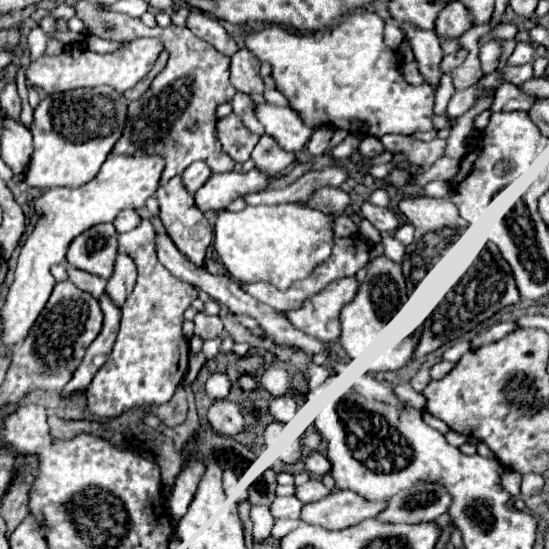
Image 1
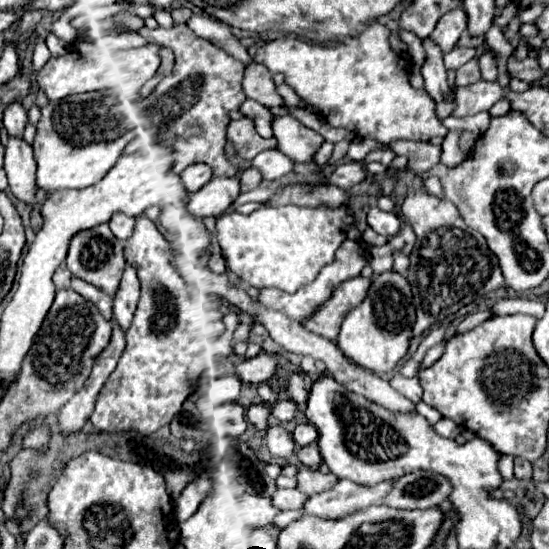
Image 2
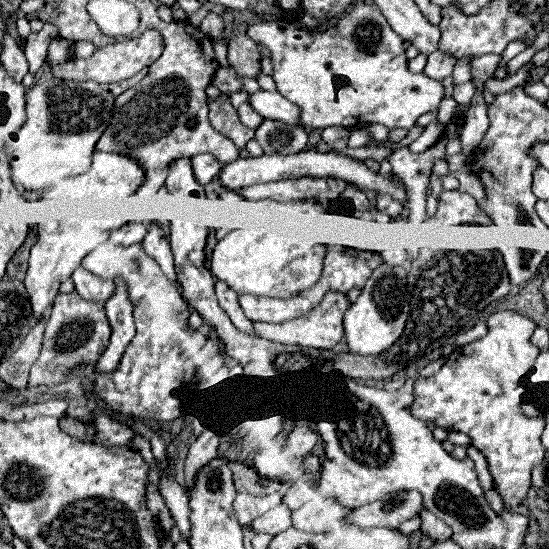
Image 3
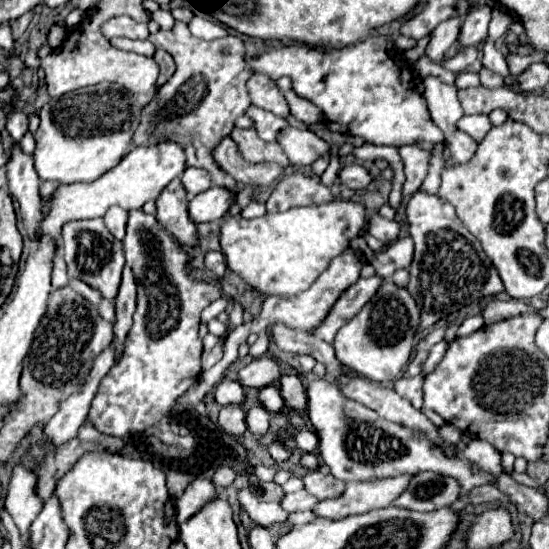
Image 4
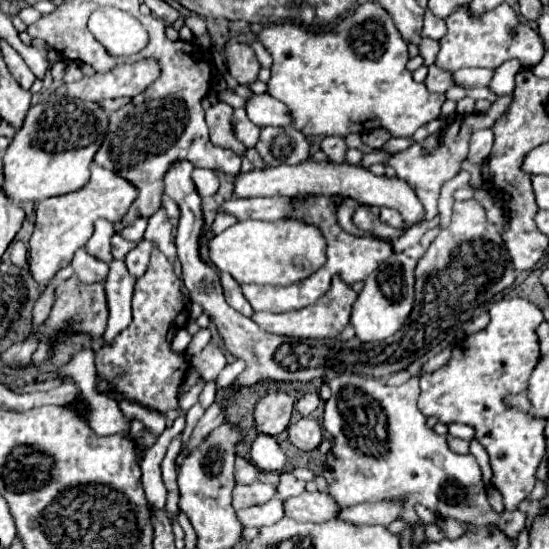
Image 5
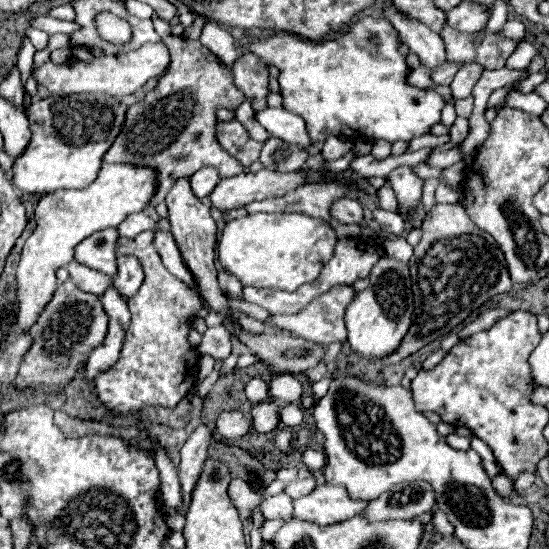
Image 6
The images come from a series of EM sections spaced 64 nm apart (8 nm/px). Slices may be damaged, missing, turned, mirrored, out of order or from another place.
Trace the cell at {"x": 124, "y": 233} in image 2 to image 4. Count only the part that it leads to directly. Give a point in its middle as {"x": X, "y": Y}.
{"x": 116, "y": 219}

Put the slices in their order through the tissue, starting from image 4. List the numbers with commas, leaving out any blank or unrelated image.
4, 2, 1, 6, 3, 5

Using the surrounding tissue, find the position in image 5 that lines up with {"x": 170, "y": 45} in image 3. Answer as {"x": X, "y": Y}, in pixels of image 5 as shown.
{"x": 172, "y": 62}

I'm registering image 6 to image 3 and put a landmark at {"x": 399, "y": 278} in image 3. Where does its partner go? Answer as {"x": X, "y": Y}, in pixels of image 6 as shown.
{"x": 403, "y": 269}

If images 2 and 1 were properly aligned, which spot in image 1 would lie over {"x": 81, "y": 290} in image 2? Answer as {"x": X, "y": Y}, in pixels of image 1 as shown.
{"x": 77, "y": 284}

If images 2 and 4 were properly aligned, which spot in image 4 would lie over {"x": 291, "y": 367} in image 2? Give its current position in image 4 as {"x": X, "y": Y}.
{"x": 292, "y": 371}

